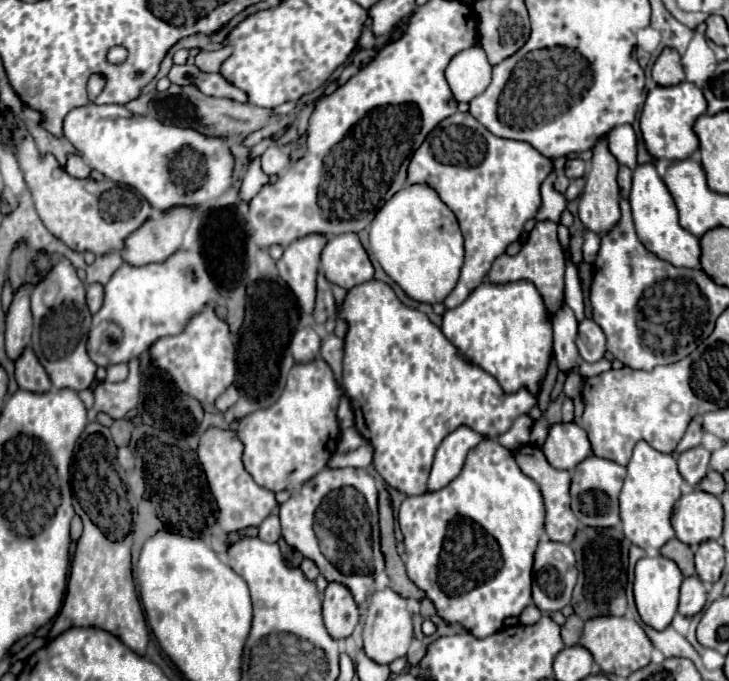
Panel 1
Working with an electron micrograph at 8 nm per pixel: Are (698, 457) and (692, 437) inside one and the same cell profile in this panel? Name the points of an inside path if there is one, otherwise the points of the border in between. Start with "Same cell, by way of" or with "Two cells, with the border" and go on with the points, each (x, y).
Two cells, with the border (676, 457), (680, 456), (682, 453), (684, 453), (684, 451), (688, 451), (688, 449), (693, 449), (698, 445), (704, 444)

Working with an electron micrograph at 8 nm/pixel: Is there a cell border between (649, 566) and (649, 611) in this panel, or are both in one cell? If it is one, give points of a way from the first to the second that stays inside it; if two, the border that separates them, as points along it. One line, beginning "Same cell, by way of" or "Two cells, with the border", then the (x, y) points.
Same cell, by way of (645, 583)

